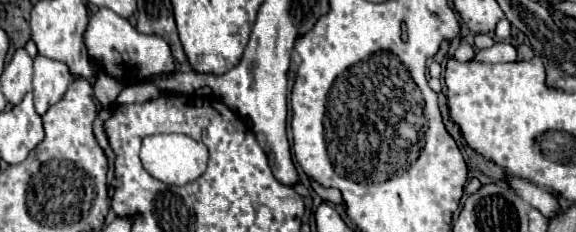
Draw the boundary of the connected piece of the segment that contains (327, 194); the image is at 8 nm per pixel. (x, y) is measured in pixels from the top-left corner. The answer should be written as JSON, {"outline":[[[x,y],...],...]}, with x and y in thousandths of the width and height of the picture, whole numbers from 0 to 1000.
{"outline":[[[538,772],[538,789],[542,789],[542,815],[545,815],[563,866],[573,866],[573,875],[580,875],[580,884],[594,884],[594,841],[590,841],[590,823],[587,823],[583,806],[559,806],[559,797],[549,789],[545,772]]]}

